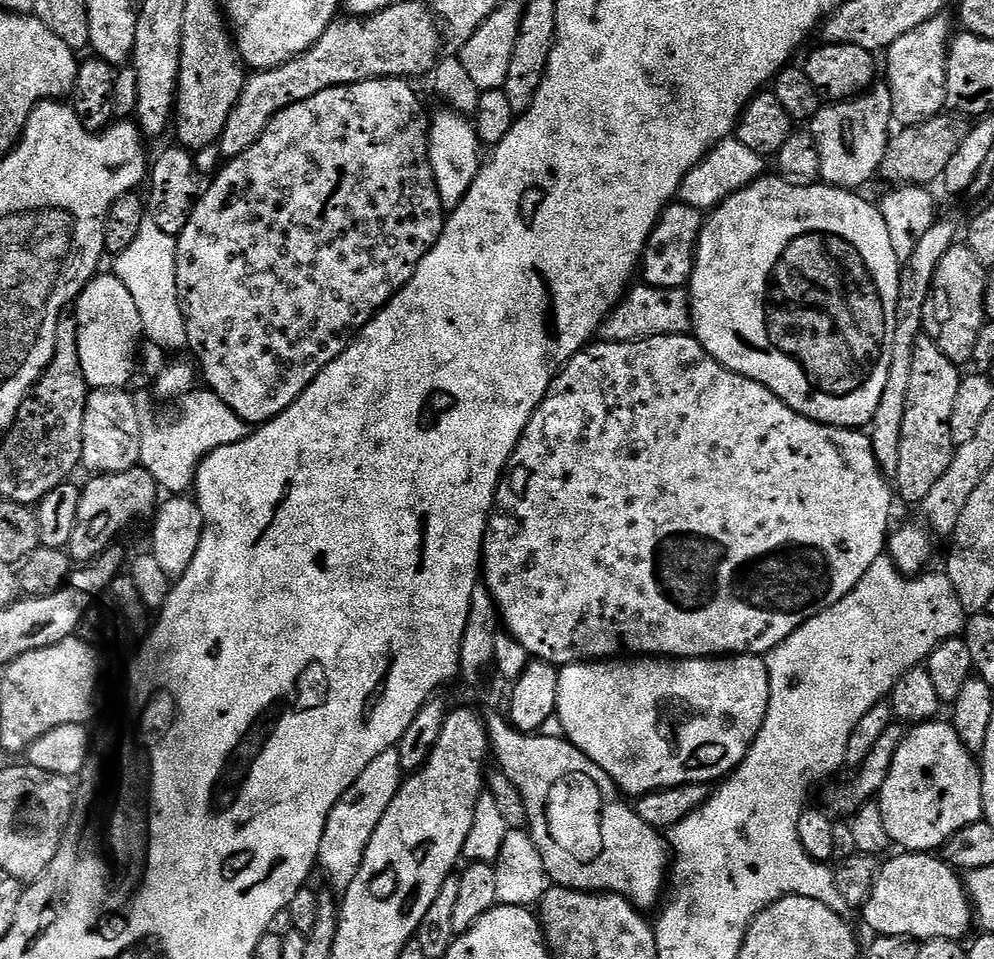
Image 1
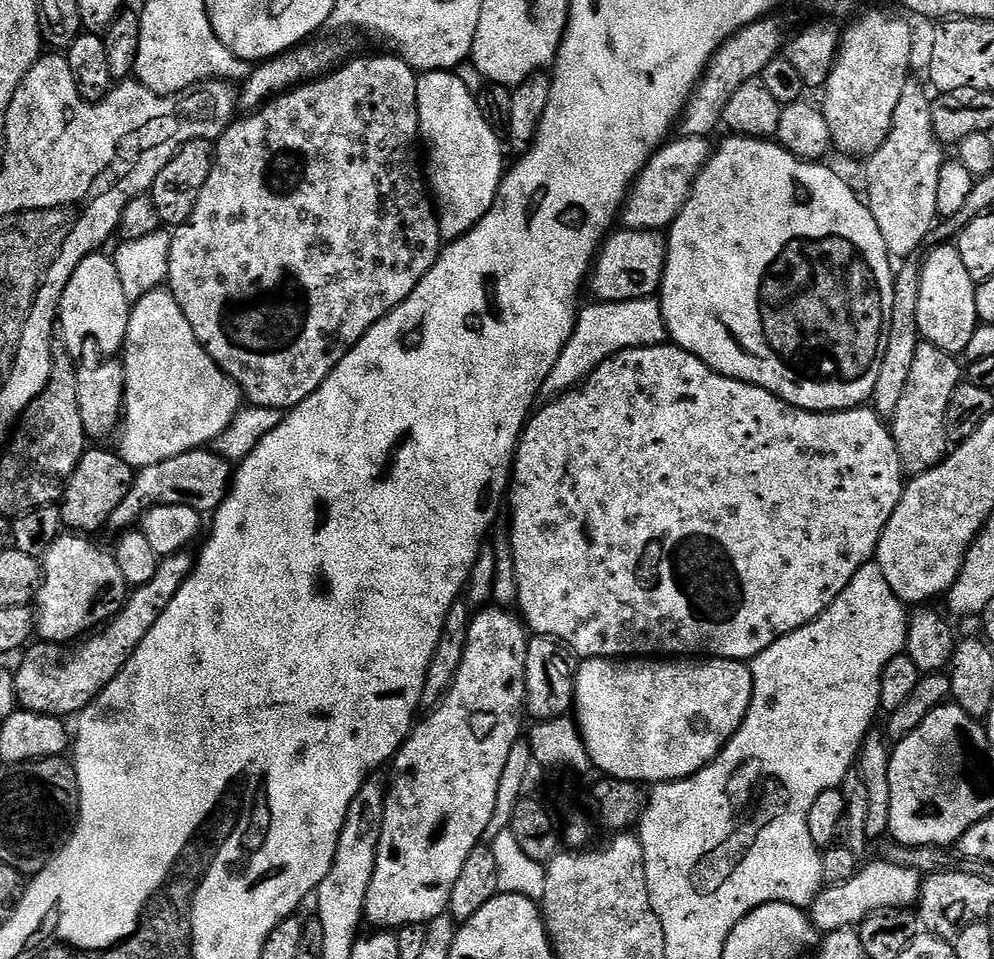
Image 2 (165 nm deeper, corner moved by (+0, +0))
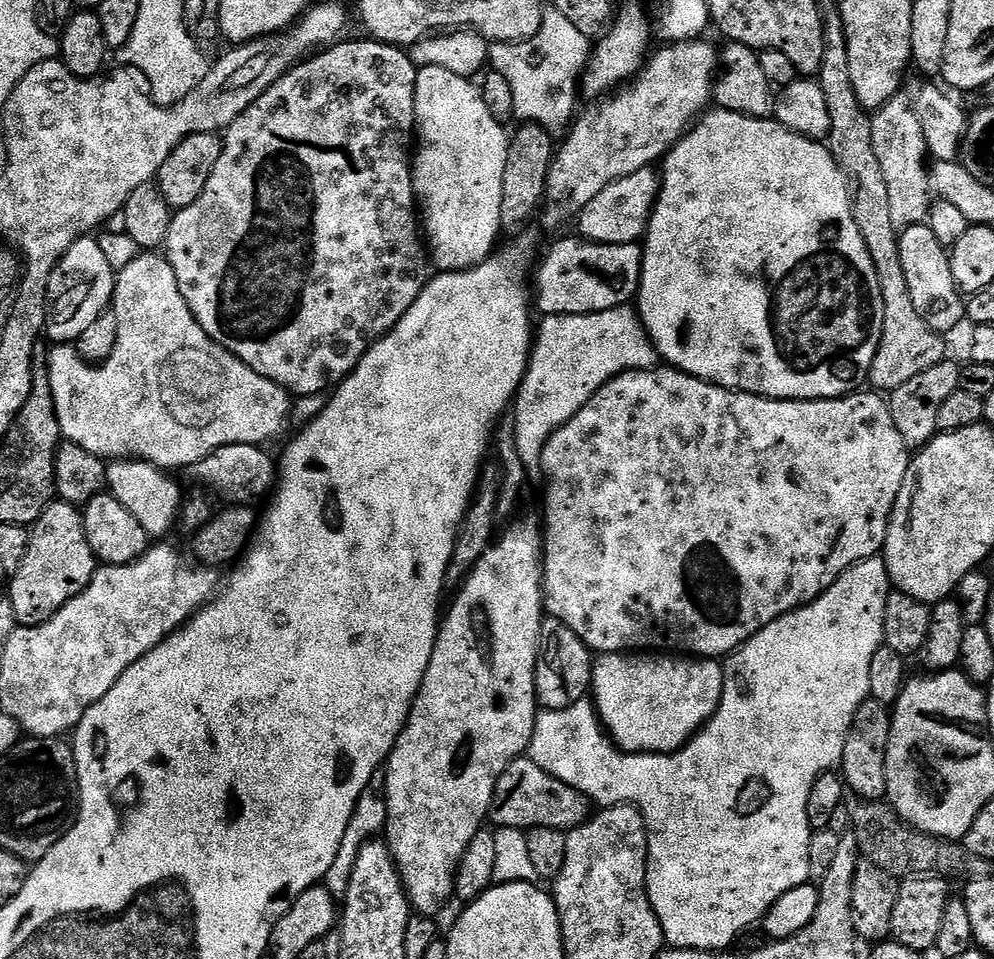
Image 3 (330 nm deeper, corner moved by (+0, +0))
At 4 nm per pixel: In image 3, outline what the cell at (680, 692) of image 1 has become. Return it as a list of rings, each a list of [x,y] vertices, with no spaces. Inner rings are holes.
[[[604,654],[592,669],[591,699],[613,744],[629,754],[678,752],[718,710],[724,669],[716,658]]]

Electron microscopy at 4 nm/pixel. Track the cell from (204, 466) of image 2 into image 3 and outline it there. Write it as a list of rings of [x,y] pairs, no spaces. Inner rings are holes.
[[[235,444],[234,446],[222,446],[218,450],[214,450],[206,458],[202,458],[190,469],[190,475],[197,480],[204,488],[209,488],[214,495],[228,506],[252,506],[255,500],[263,501],[265,498],[271,497],[278,479],[278,464],[272,456],[261,445],[258,444]]]

